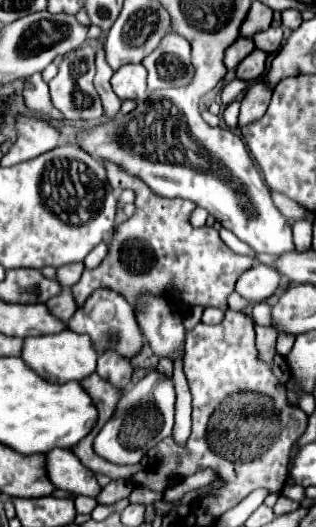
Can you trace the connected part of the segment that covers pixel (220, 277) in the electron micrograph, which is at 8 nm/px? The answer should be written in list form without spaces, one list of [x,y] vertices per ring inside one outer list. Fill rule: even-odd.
[[[104,163],[104,167],[112,187],[132,189],[136,193],[136,211],[130,219],[116,227],[114,235],[108,237],[108,255],[104,261],[94,269],[86,269],[82,279],[70,287],[76,305],[82,307],[96,289],[104,287],[122,295],[134,309],[138,307],[138,299],[148,293],[170,297],[174,303],[188,307],[200,305],[226,309],[226,297],[234,291],[238,277],[256,261],[248,259],[248,255],[236,255],[224,247],[214,227],[194,229],[188,223],[188,211],[196,207],[194,203],[182,199],[162,199],[148,191],[140,179],[124,173],[114,163]]]

